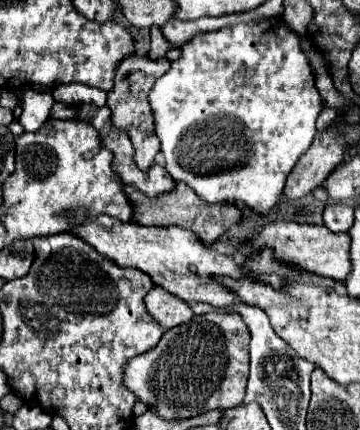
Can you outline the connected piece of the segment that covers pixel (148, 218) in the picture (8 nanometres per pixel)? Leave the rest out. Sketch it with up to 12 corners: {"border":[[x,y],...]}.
{"border":[[186,183],[148,199],[124,187],[132,221],[176,225],[212,245],[240,211],[210,205]]}

